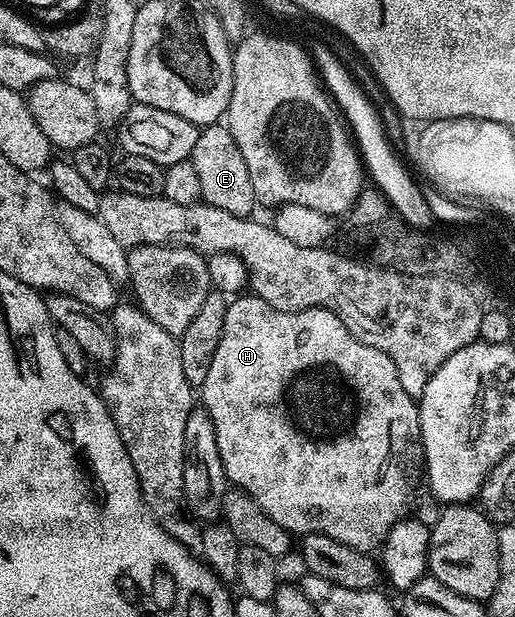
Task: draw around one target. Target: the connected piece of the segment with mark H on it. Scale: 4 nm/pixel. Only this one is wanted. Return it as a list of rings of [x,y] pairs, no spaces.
[[[243,293],[232,298],[225,313],[225,329],[221,329],[221,341],[217,341],[217,353],[213,353],[213,362],[206,374],[201,394],[202,410],[213,421],[213,433],[217,433],[217,449],[221,449],[221,465],[225,465],[228,484],[253,497],[260,509],[270,519],[277,521],[281,529],[290,531],[292,536],[324,534],[343,546],[371,553],[382,548],[389,529],[393,529],[393,525],[397,525],[408,514],[425,475],[418,402],[411,399],[409,393],[405,393],[393,361],[389,361],[389,357],[381,353],[381,349],[373,349],[373,345],[357,341],[357,337],[353,337],[353,333],[345,329],[341,317],[337,317],[332,311],[323,307],[304,311],[273,309],[273,305],[261,301],[254,293]]]

